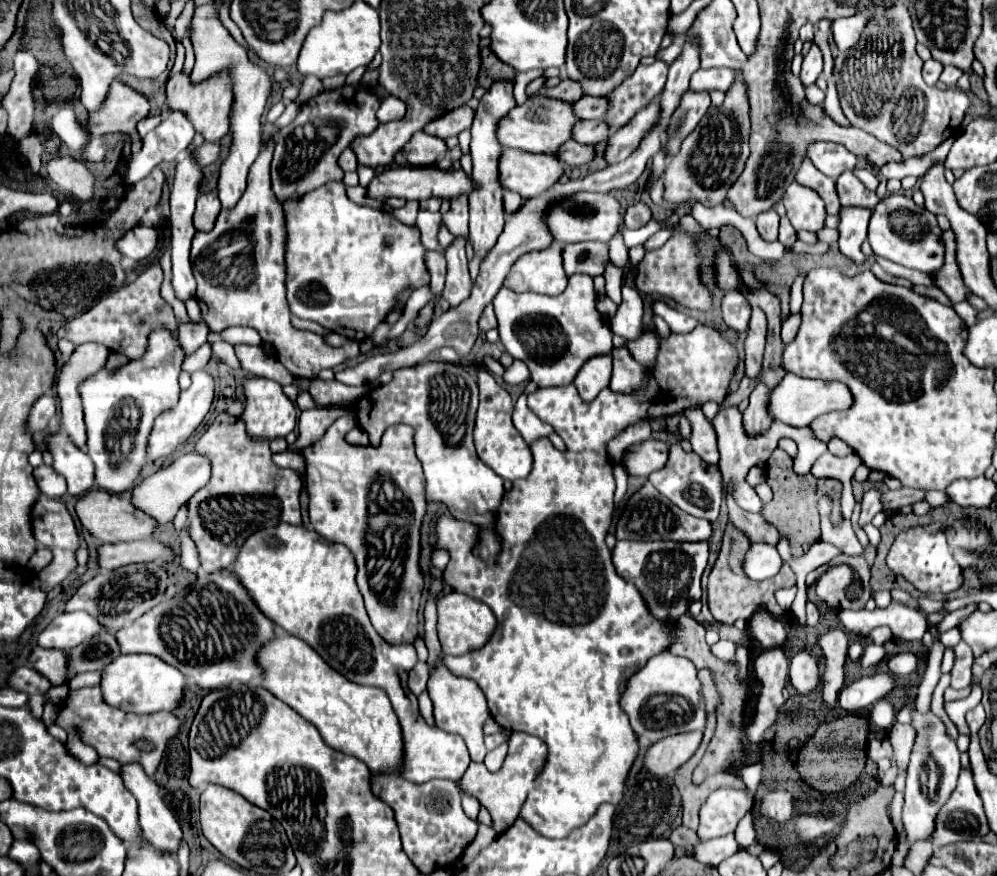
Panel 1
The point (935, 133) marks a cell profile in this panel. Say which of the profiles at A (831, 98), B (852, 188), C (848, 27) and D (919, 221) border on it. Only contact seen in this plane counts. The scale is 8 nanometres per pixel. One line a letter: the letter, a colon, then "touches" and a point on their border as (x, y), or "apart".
A: touches (839, 102)
B: apart
C: touches (860, 35)
D: apart

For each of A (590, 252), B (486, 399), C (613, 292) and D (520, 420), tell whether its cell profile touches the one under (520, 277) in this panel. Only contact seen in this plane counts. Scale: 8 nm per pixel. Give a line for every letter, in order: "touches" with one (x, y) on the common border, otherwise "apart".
A: touches (562, 261)
B: apart
C: apart
D: apart

